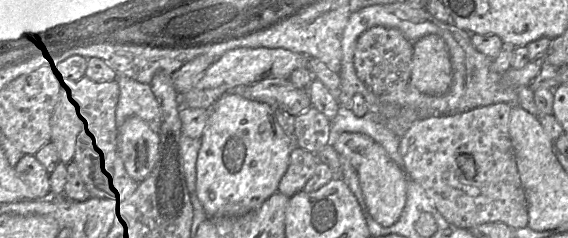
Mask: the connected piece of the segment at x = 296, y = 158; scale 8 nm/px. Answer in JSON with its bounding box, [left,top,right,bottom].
[278,147,319,197]

